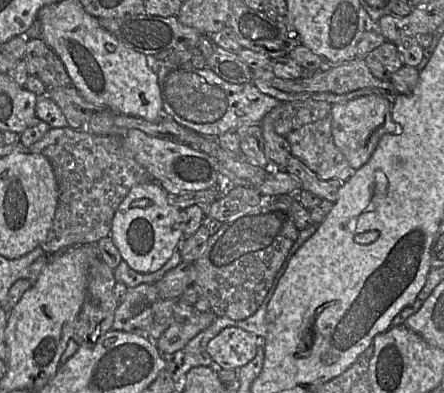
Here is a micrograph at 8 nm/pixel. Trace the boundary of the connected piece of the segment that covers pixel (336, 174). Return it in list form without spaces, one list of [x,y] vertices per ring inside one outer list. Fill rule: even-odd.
[[[330,116],[305,124],[289,132],[285,138],[293,157],[323,180],[345,182],[356,172],[334,143]]]

